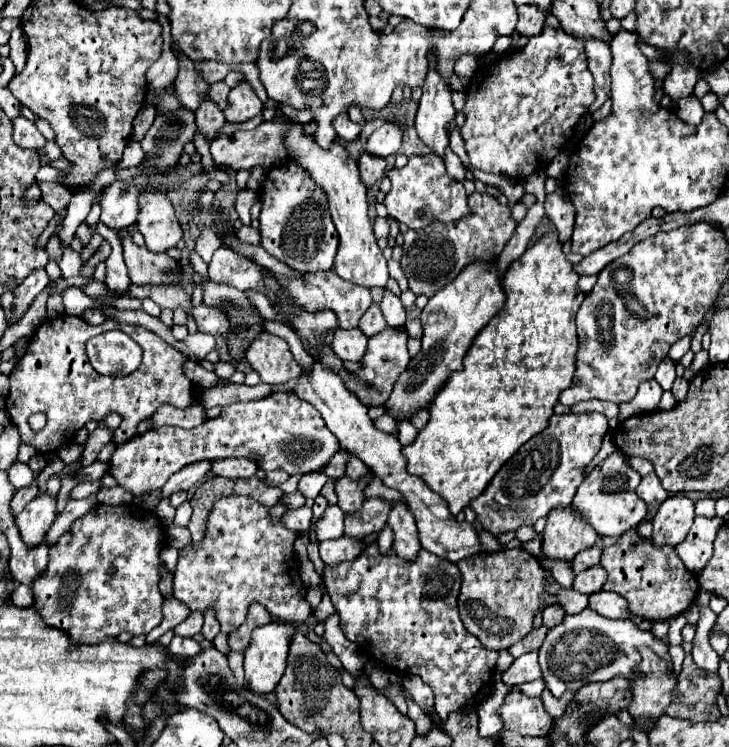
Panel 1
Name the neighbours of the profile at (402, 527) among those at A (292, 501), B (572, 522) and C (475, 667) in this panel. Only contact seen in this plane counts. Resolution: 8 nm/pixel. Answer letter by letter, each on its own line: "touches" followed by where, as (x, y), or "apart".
A: apart
B: apart
C: touches (407, 560)

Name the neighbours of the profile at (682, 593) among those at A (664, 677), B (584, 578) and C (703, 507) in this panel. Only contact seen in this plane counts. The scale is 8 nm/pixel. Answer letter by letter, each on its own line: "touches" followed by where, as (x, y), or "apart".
A: apart
B: touches (606, 574)
C: apart

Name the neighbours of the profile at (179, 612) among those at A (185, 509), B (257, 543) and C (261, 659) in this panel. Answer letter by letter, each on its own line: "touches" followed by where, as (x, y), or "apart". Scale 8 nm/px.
A: apart
B: touches (182, 602)
C: apart

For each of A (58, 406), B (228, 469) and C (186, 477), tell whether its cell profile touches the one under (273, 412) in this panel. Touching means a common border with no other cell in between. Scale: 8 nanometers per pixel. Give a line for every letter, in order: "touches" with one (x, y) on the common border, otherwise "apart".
A: touches (126, 440)
B: touches (239, 457)
C: touches (183, 467)

